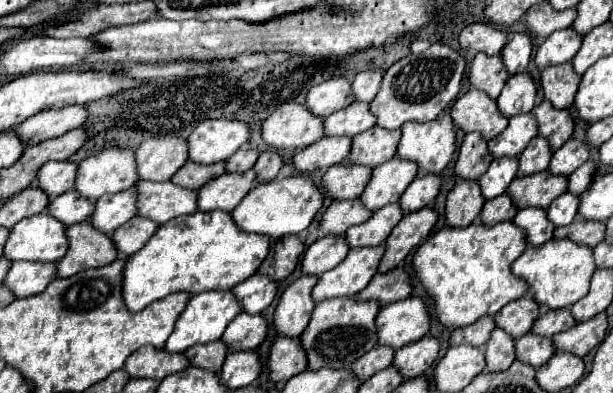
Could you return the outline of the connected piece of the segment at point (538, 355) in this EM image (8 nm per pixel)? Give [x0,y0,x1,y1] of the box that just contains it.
[514,333,556,367]

